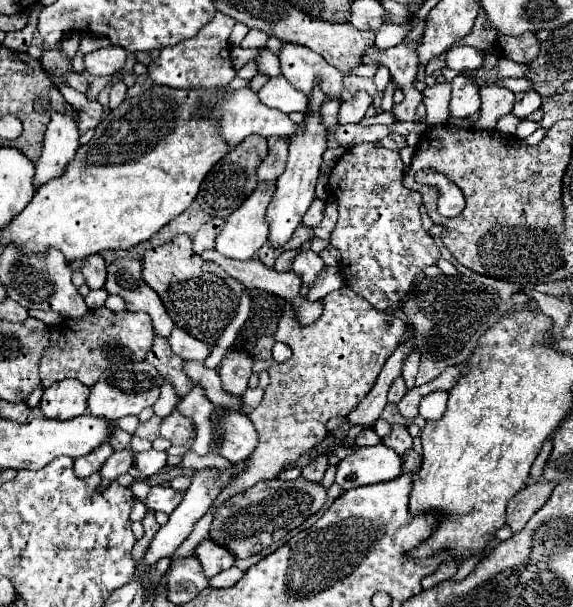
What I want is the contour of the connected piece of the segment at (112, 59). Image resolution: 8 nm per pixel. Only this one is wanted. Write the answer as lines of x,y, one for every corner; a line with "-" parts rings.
119,46
101,48
85,56
85,72
91,76
113,76
125,64
127,52

